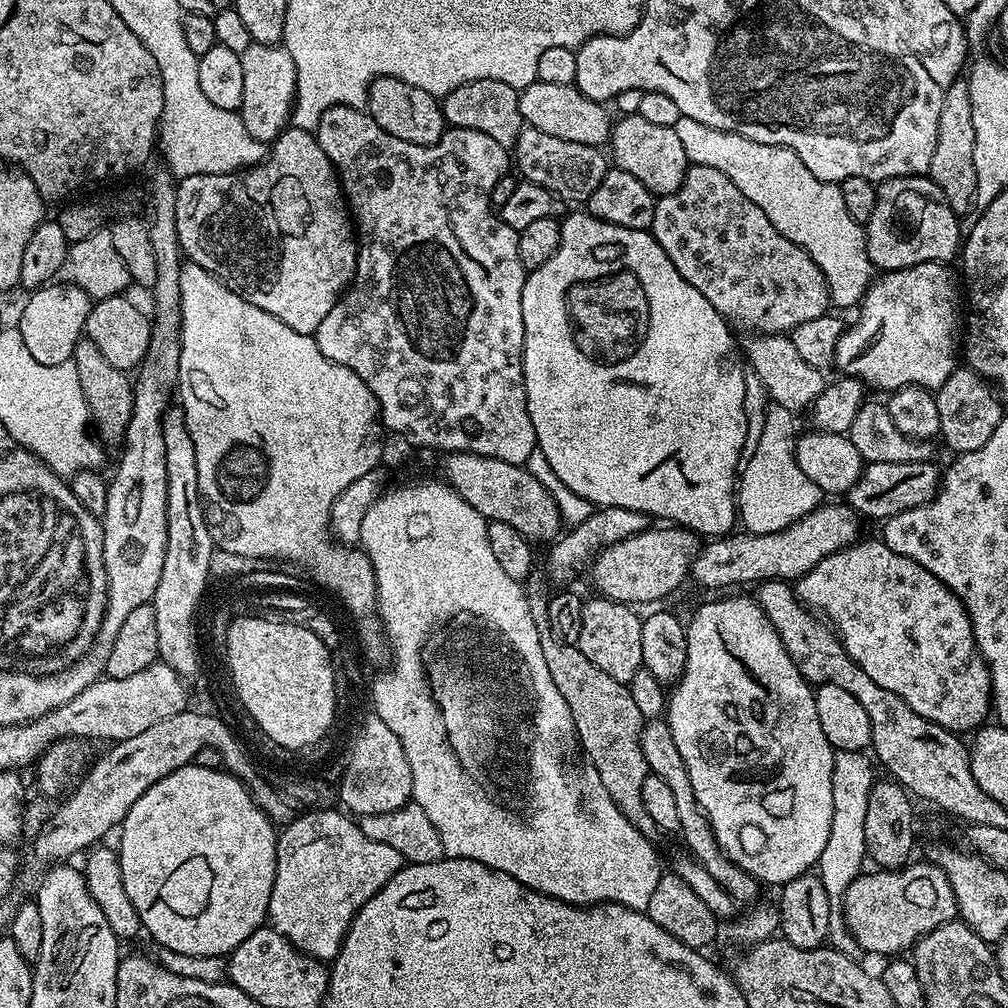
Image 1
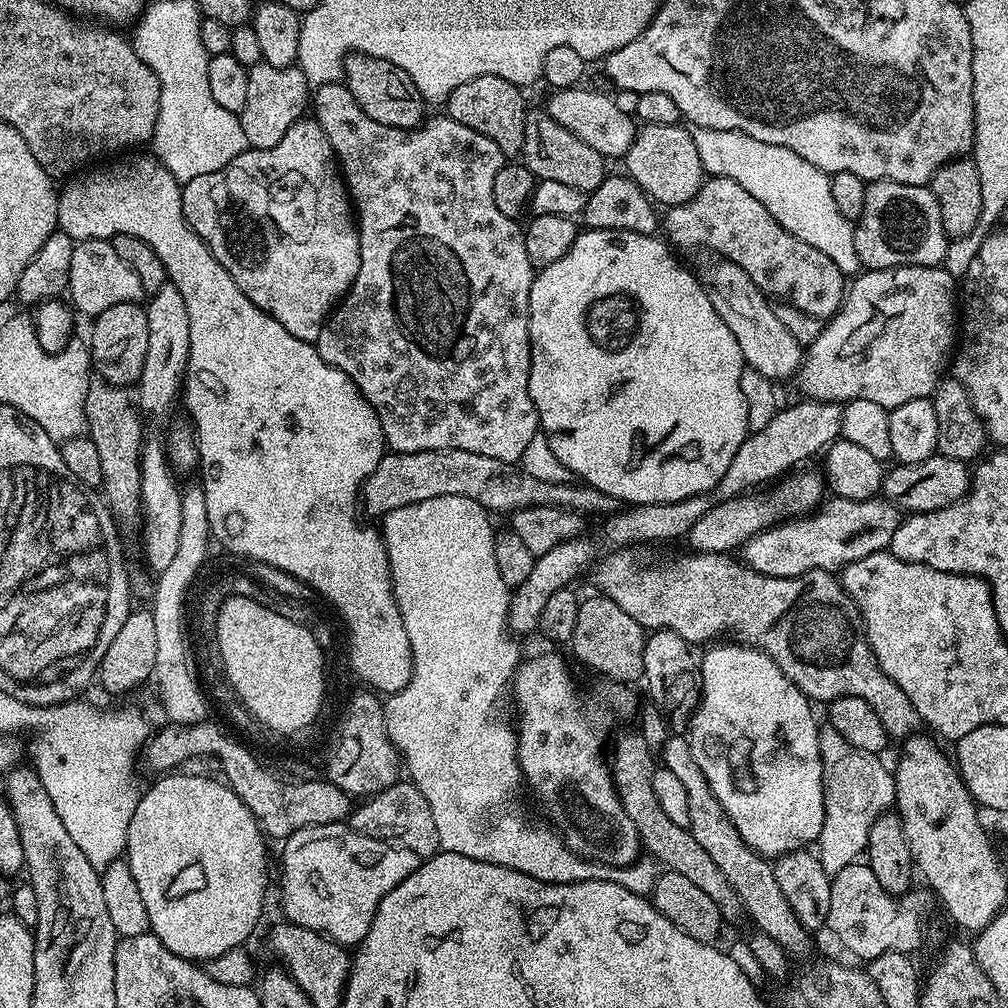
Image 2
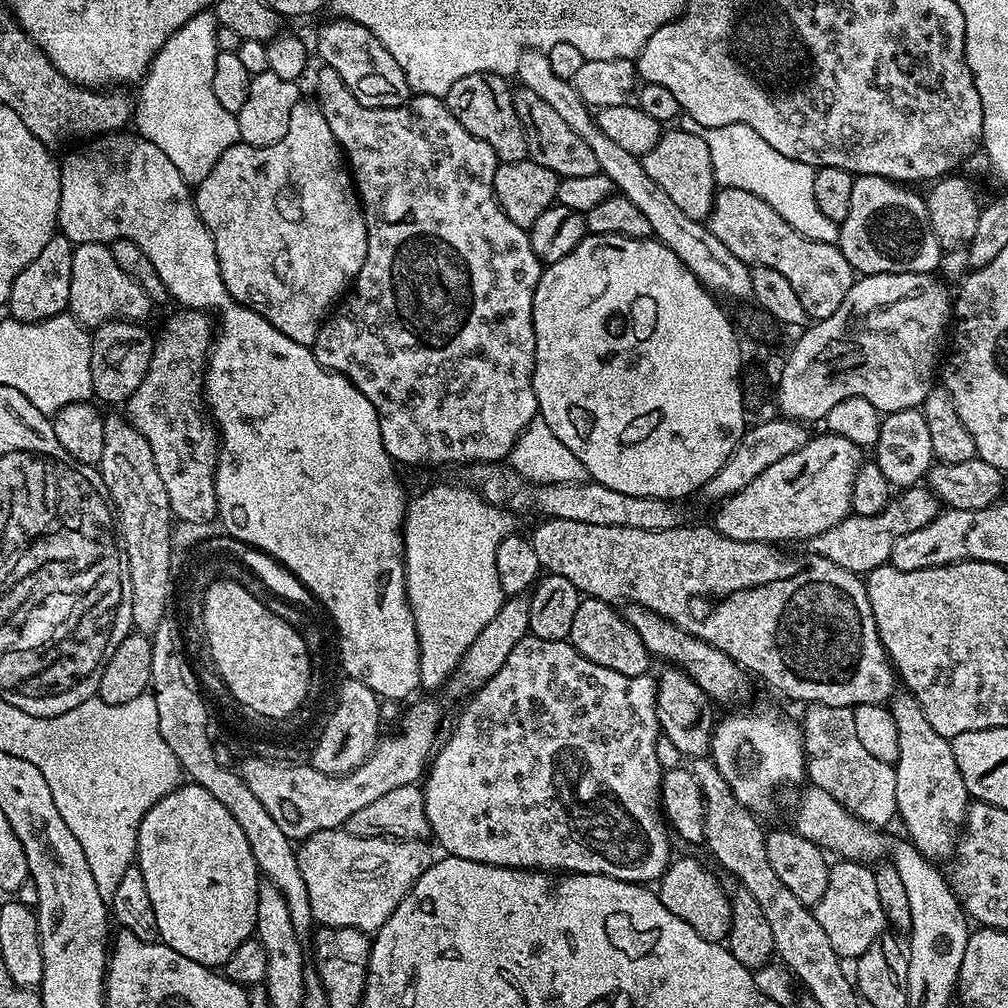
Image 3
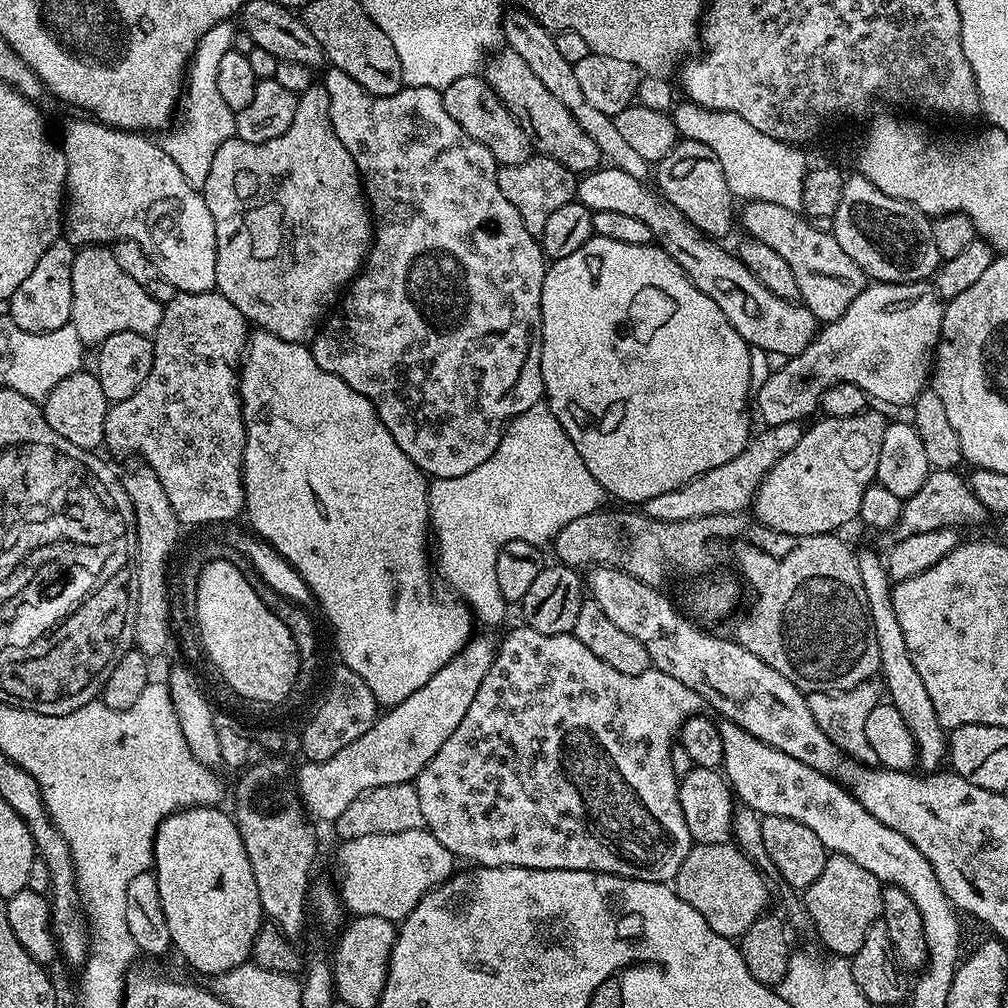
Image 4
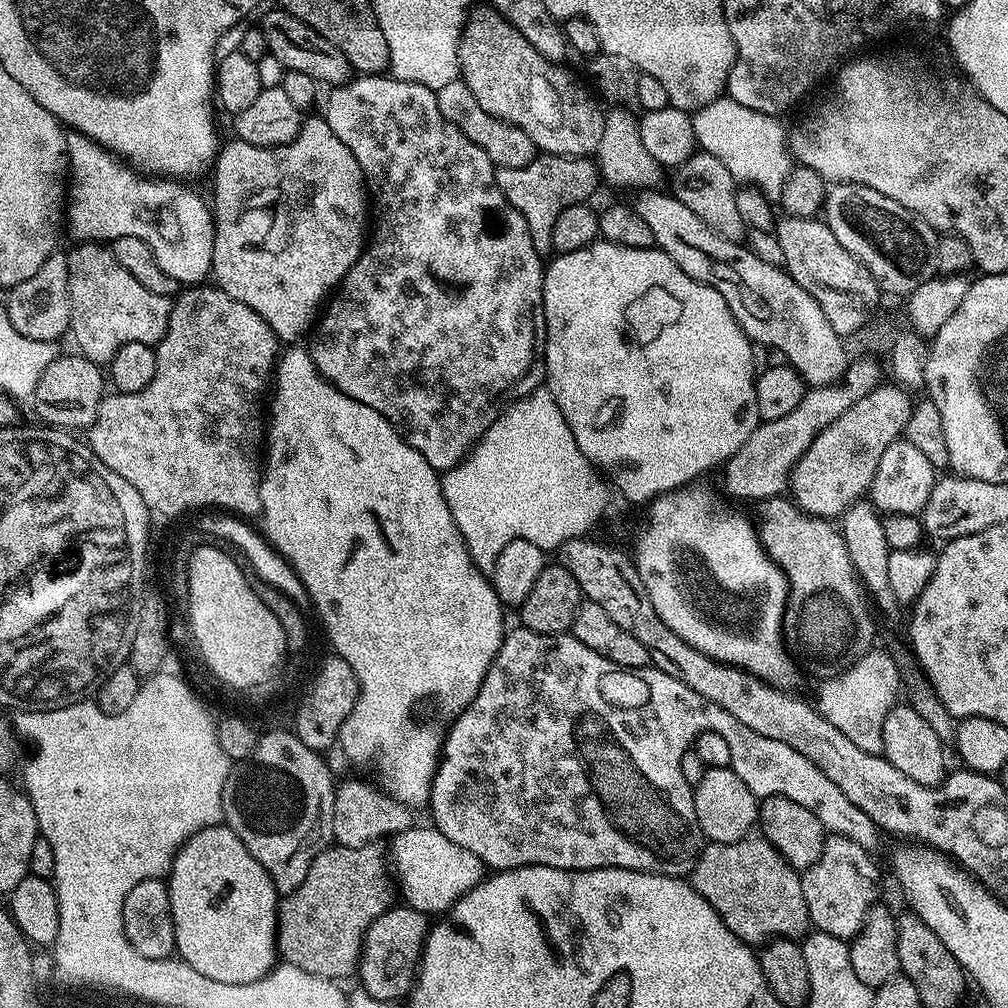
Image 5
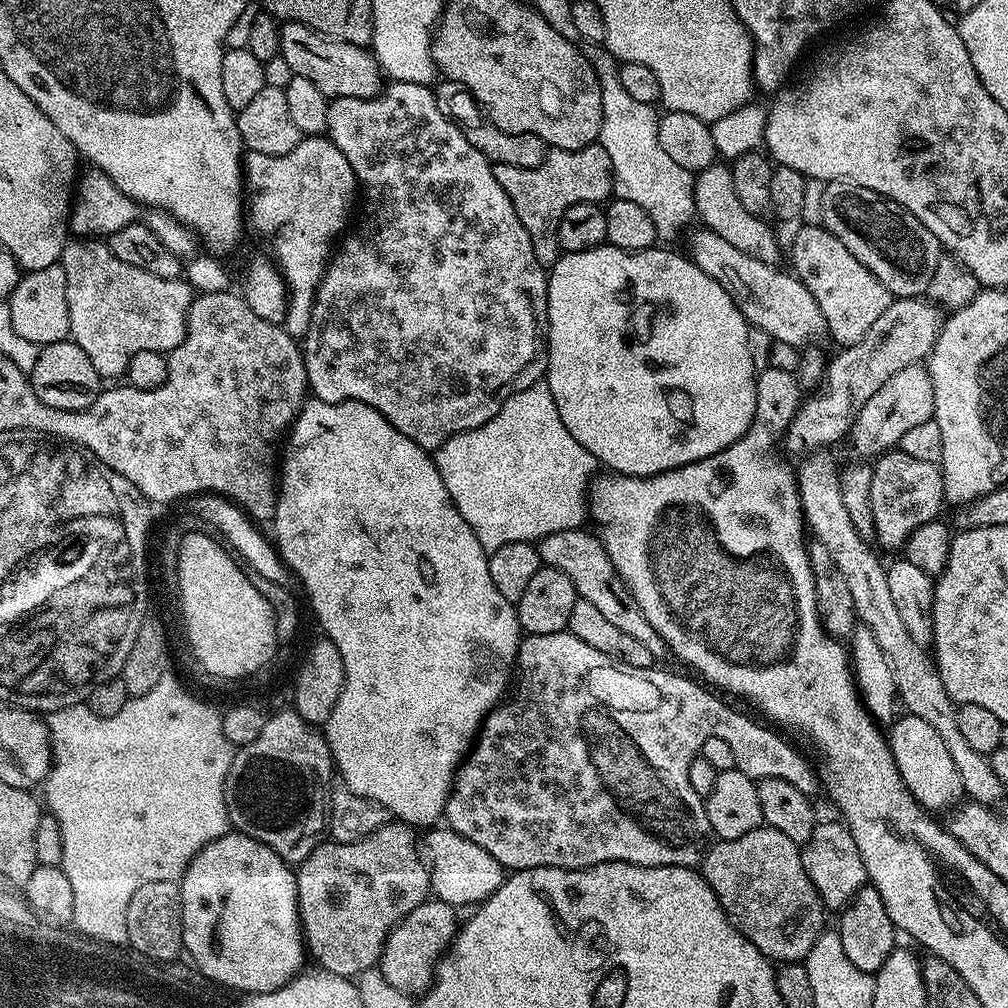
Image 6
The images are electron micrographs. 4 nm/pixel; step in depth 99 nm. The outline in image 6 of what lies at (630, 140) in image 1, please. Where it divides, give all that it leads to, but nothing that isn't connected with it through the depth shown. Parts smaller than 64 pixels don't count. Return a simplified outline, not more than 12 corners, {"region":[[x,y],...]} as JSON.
{"region":[[727,163],[695,173],[699,223],[746,254],[776,264],[767,219],[750,214]]}

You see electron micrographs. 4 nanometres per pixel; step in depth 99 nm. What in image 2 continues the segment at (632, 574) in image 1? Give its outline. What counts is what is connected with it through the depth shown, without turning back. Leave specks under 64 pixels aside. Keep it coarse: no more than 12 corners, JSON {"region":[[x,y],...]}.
{"region":[[819,471],[785,475],[769,496],[713,503],[691,551],[728,554],[777,522],[815,512]]}

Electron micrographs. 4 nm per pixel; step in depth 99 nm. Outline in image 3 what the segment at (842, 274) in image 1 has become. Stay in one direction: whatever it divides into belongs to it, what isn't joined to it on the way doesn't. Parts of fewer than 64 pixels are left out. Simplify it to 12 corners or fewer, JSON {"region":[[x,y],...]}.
{"region":[[731,124],[699,132],[720,188],[750,190],[798,234],[836,244],[814,202],[816,169]]}

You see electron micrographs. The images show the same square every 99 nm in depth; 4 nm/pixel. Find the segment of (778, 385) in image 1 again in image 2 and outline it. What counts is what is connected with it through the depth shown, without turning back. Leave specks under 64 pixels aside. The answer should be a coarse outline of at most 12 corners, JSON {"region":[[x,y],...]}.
{"region":[[734,262],[698,268],[745,365],[770,381],[800,370],[802,345]]}

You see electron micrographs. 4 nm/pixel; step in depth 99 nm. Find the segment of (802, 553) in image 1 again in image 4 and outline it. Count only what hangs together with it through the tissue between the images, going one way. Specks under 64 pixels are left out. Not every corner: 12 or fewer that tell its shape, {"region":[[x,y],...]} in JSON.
{"region":[[929,471],[893,541],[986,519],[959,471]]}

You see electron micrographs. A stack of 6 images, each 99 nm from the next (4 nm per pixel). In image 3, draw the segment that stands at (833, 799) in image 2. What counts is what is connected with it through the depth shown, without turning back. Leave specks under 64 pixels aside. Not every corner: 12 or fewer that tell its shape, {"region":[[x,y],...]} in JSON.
{"region":[[809,704],[806,776],[851,816],[888,826],[896,769],[862,747],[852,708]]}

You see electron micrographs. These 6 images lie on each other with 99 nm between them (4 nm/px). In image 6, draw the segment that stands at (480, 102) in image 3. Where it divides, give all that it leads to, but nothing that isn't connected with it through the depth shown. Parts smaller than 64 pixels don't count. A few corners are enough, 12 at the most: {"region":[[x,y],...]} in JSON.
{"region":[[435,85],[438,110],[493,164],[533,168],[550,149],[494,126],[466,86]]}

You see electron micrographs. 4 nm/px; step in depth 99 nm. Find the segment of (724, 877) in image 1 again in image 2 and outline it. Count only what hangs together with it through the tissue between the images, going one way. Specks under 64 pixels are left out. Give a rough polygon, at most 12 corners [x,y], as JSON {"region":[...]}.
{"region":[[687,735],[658,753],[686,790],[688,831],[789,957],[812,948],[772,864],[714,798]]}

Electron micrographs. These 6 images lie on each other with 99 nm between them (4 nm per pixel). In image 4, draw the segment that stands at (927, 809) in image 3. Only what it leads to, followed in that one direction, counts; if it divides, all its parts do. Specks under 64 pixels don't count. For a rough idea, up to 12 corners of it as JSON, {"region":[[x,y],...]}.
{"region":[[856,561],[878,638],[883,691],[910,728],[917,765],[946,760],[934,714],[892,605],[887,563]]}

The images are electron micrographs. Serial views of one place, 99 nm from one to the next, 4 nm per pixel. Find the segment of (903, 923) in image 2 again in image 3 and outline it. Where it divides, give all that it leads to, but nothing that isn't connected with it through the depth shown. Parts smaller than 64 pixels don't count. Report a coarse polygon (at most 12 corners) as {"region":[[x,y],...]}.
{"region":[[841,859],[814,906],[830,946],[862,955],[885,935],[875,871]]}

